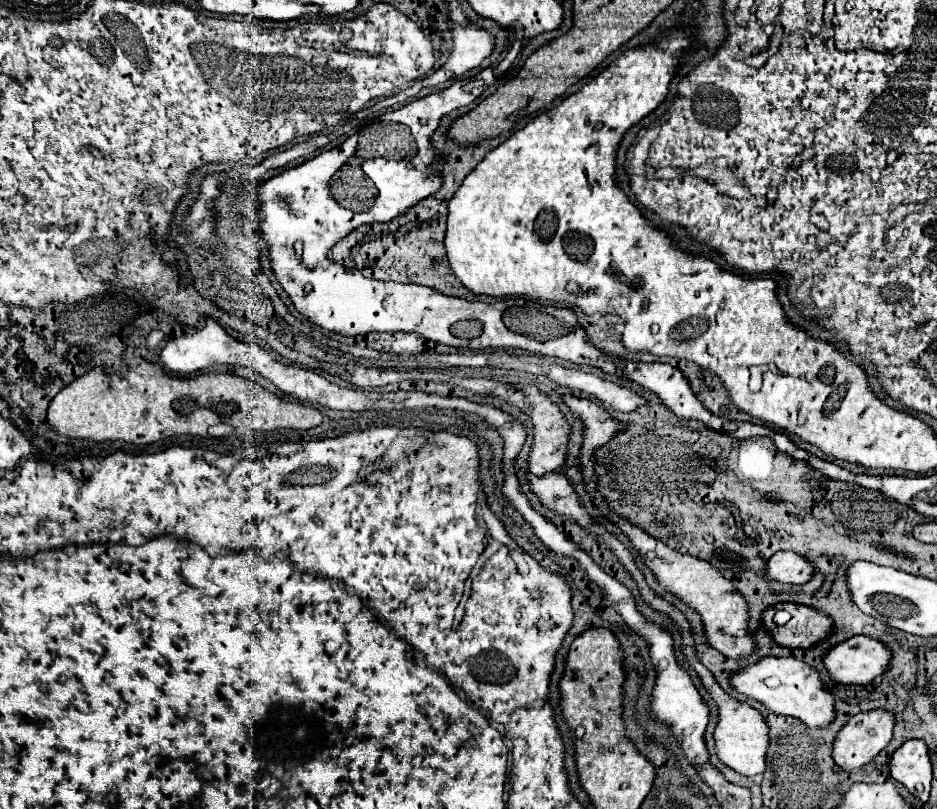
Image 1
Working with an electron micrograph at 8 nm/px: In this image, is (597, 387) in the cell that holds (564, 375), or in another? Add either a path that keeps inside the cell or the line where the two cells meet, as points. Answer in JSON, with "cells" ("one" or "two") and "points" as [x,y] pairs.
{"cells":"one","points":[[581,380]]}

